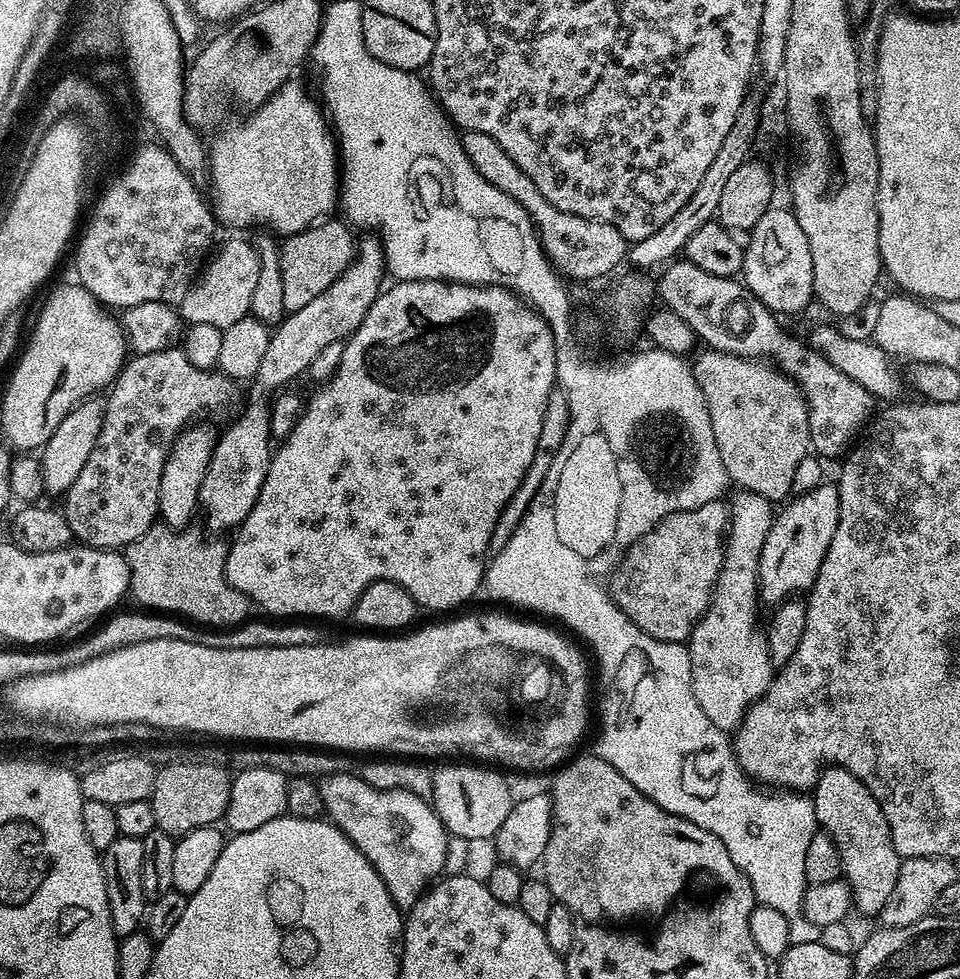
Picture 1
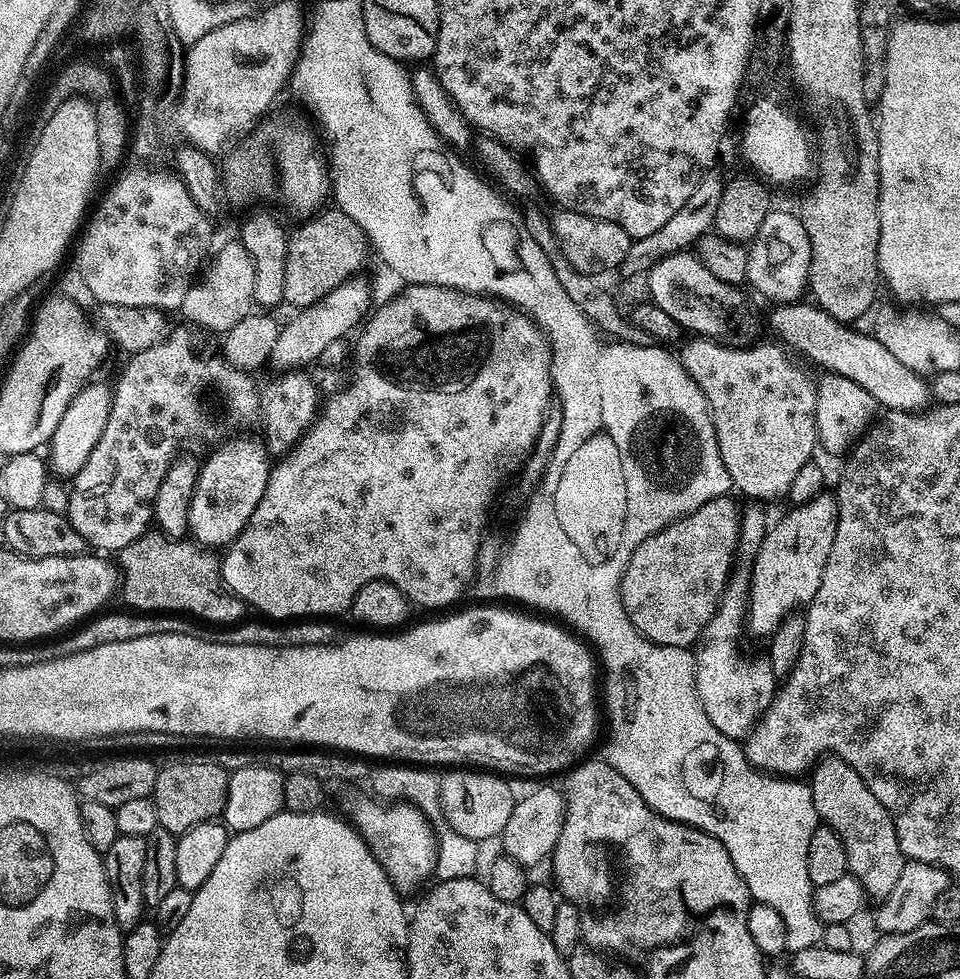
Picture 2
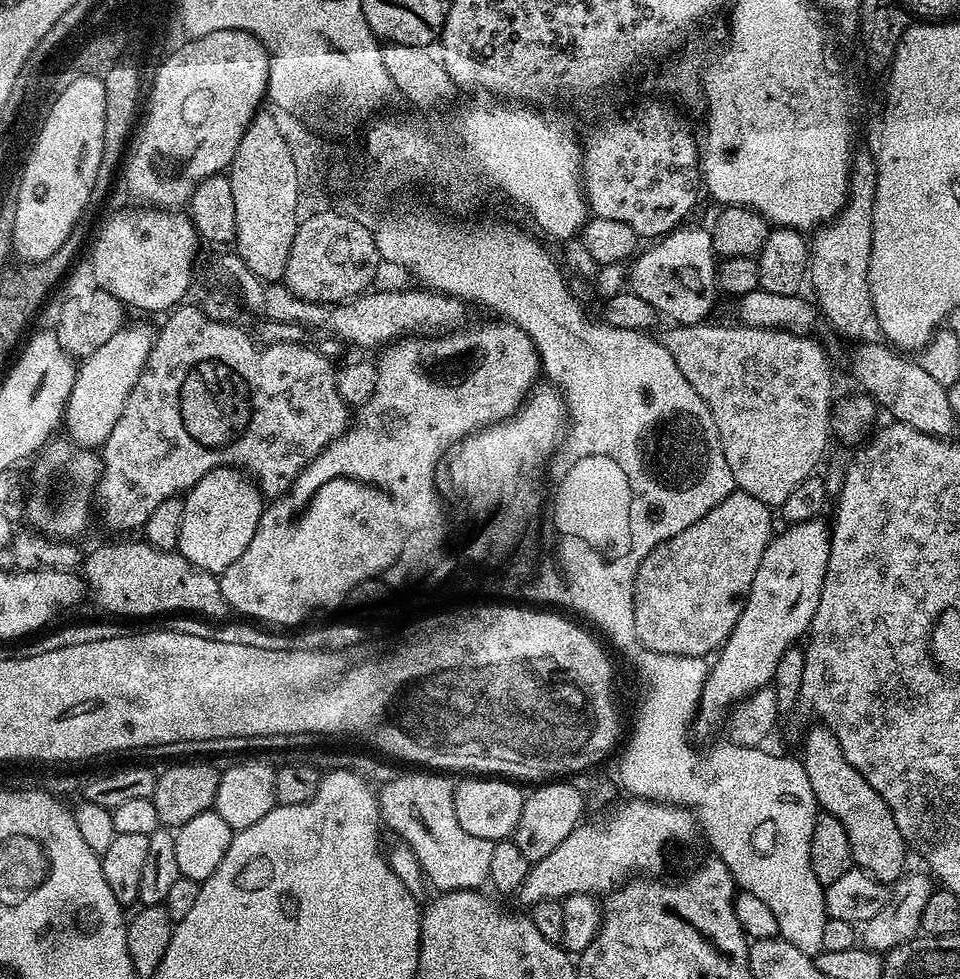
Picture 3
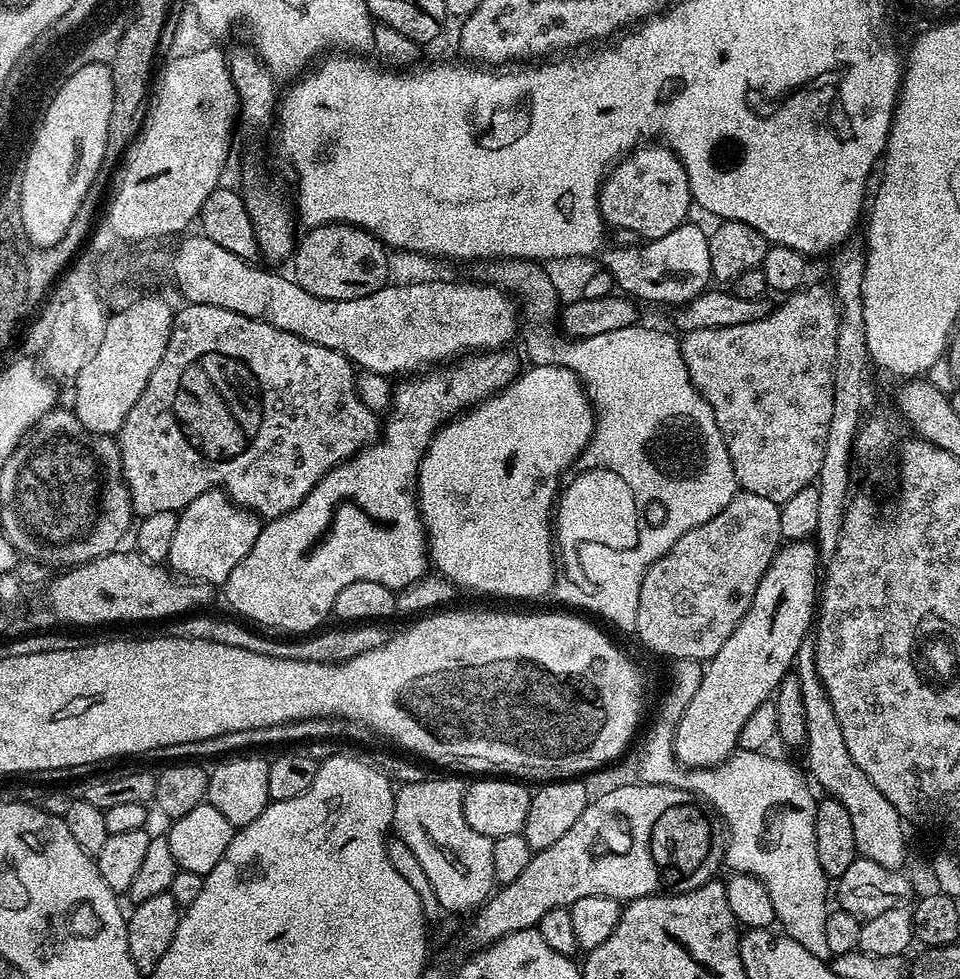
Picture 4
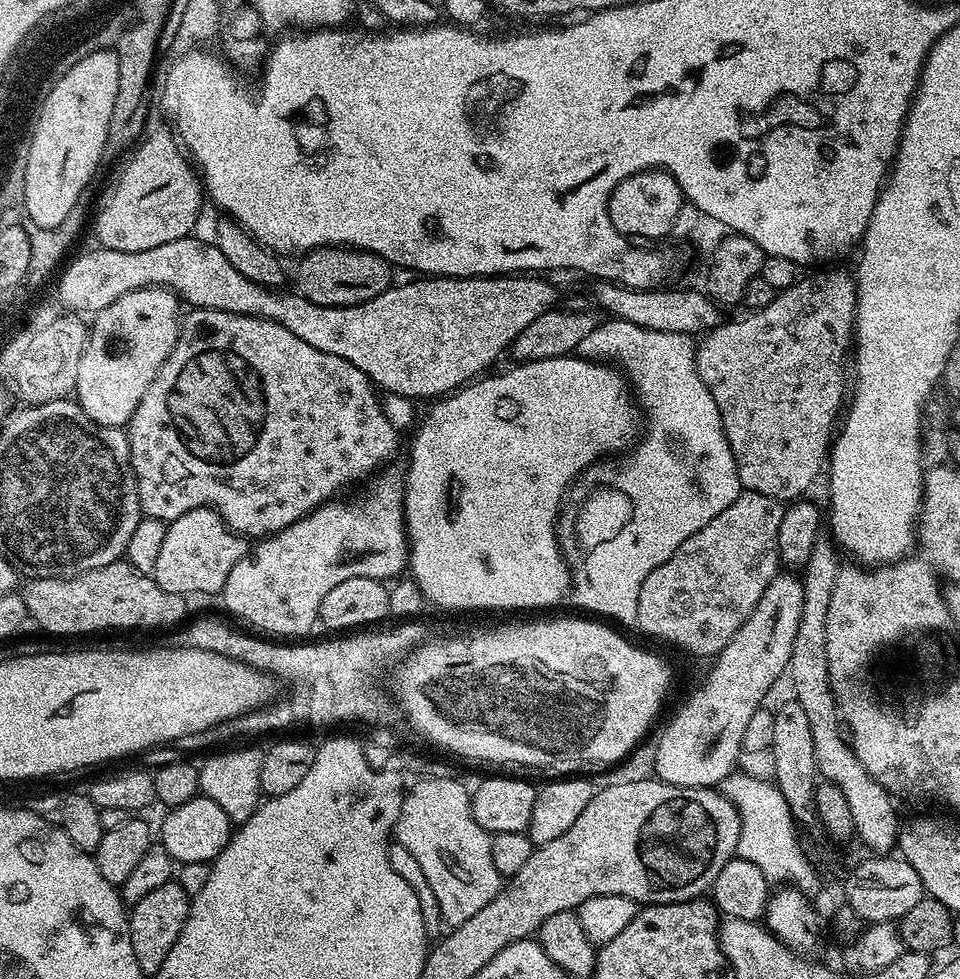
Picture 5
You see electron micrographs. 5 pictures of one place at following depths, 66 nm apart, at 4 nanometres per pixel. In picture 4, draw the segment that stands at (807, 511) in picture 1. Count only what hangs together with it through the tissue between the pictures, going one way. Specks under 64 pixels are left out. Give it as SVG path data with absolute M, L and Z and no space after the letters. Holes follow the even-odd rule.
M811 539L785 543L768 563L766 574L762 574L762 582L758 582L750 610L746 610L742 622L734 626L734 634L722 642L722 650L718 650L718 654L714 654L703 665L704 677L674 726L673 752L685 767L709 768L728 759L737 751L746 718L750 718L750 714L754 714L760 704L769 703L776 687L793 671L800 644L809 639L814 624L814 609L818 604L816 564L816 546Z

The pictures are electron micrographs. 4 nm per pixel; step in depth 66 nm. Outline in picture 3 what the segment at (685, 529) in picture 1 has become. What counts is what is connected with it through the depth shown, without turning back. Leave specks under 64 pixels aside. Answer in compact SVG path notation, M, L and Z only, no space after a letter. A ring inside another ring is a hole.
M737 490L694 526L686 526L682 534L658 545L636 571L634 630L638 643L658 654L707 657L715 653L742 614L762 554L774 535L771 515L767 504Z

